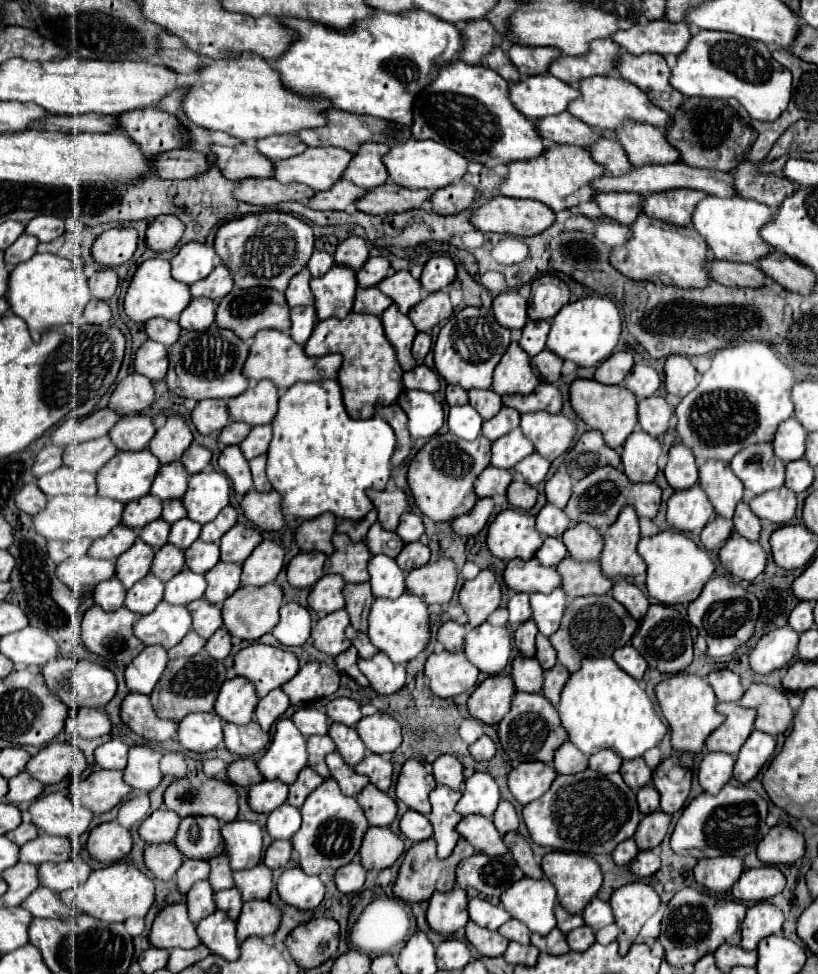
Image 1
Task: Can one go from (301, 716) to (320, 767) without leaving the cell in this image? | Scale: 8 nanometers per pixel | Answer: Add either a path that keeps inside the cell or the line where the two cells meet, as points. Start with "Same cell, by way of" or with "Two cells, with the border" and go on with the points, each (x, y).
Two cells, with the border (306, 738), (312, 737), (313, 735), (328, 735)

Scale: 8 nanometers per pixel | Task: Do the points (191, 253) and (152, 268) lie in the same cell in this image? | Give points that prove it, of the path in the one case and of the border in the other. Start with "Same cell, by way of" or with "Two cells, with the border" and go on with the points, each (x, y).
Two cells, with the border (170, 261), (171, 275), (173, 276), (173, 279), (176, 279), (177, 281), (185, 283), (185, 285), (189, 286)

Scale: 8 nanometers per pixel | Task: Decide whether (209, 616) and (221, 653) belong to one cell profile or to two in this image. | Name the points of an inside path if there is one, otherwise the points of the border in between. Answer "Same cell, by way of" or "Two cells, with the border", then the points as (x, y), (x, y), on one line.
Two cells, with the border (206, 640), (209, 637), (211, 637), (211, 635), (213, 635), (213, 633), (215, 633), (217, 629), (220, 629), (223, 626)

